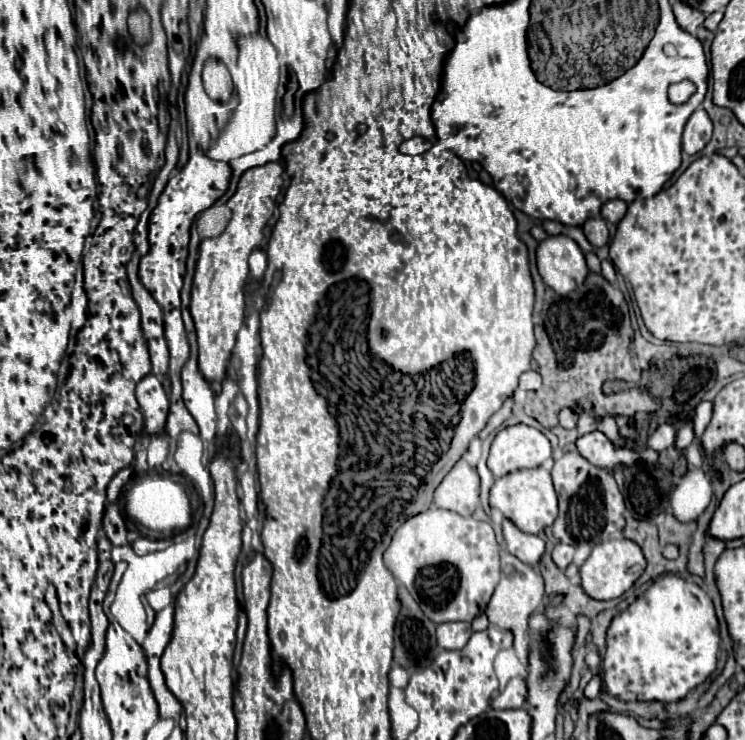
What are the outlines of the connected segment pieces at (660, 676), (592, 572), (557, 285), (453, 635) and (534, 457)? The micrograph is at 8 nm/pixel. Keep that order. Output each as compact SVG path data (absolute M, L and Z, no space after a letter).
M666 574L650 584L646 594L614 616L602 664L602 686L606 694L622 702L678 702L684 700L698 684L706 682L716 670L720 652L718 618L712 598L694 582Z
M626 538L608 540L608 542L594 546L590 556L582 564L582 568L580 568L582 588L588 596L592 596L596 600L620 598L626 590L630 590L634 586L634 582L642 576L644 568L646 568L646 560L644 560L644 554L636 542L626 540Z
M548 236L536 252L538 272L546 286L566 296L576 290L588 276L584 252L570 236Z
M444 622L444 624L438 624L438 630L436 630L438 644L446 650L460 650L462 646L466 646L472 632L474 630L468 622Z
M516 424L496 434L488 456L488 468L500 478L522 468L538 468L550 456L550 442L540 430Z

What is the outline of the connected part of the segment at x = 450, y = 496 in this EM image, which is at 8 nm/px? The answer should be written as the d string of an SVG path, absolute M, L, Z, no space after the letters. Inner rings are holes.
M460 460L436 488L434 504L438 508L462 516L472 516L478 506L478 494L480 494L480 480L476 470L468 466L464 460Z

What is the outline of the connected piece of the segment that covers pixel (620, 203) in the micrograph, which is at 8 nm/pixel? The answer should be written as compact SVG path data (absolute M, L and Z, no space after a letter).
M610 200L602 206L602 218L612 224L618 224L624 218L626 210L628 210L628 204L624 200Z

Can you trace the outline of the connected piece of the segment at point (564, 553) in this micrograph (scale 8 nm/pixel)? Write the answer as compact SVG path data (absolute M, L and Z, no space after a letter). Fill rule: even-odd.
M562 542L556 544L556 548L554 548L554 552L552 552L552 560L554 560L554 564L556 564L560 570L566 570L566 568L570 566L572 556L574 556L574 546L562 544Z

